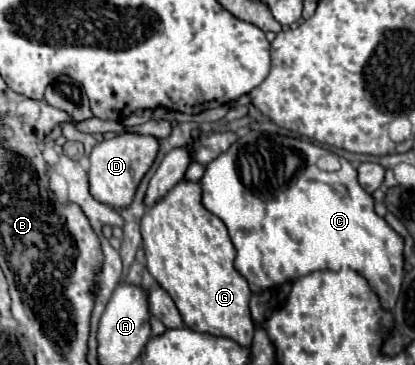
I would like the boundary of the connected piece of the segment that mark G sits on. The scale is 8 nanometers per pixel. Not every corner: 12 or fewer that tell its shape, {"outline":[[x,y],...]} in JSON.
{"outline":[[196,182],[142,218],[184,324],[248,348],[250,288]]}

